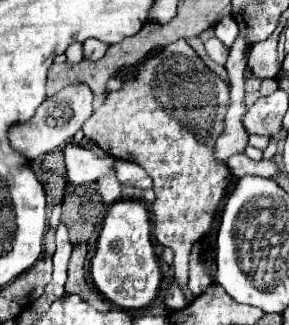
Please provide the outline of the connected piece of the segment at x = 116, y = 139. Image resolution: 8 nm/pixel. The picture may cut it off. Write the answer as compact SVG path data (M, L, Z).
M178 39L166 49L162 47L144 63L140 63L136 77L124 81L118 91L110 91L104 103L92 113L92 117L82 127L84 135L96 141L108 155L118 159L130 159L142 169L146 169L146 173L152 177L152 189L156 195L156 201L152 203L150 211L154 223L154 237L162 245L174 249L174 277L182 283L188 303L194 299L194 295L186 289L192 247L210 229L214 211L222 201L228 185L232 183L232 173L228 165L214 159L214 143L222 133L226 109L228 85L204 65L204 61L184 39Z

